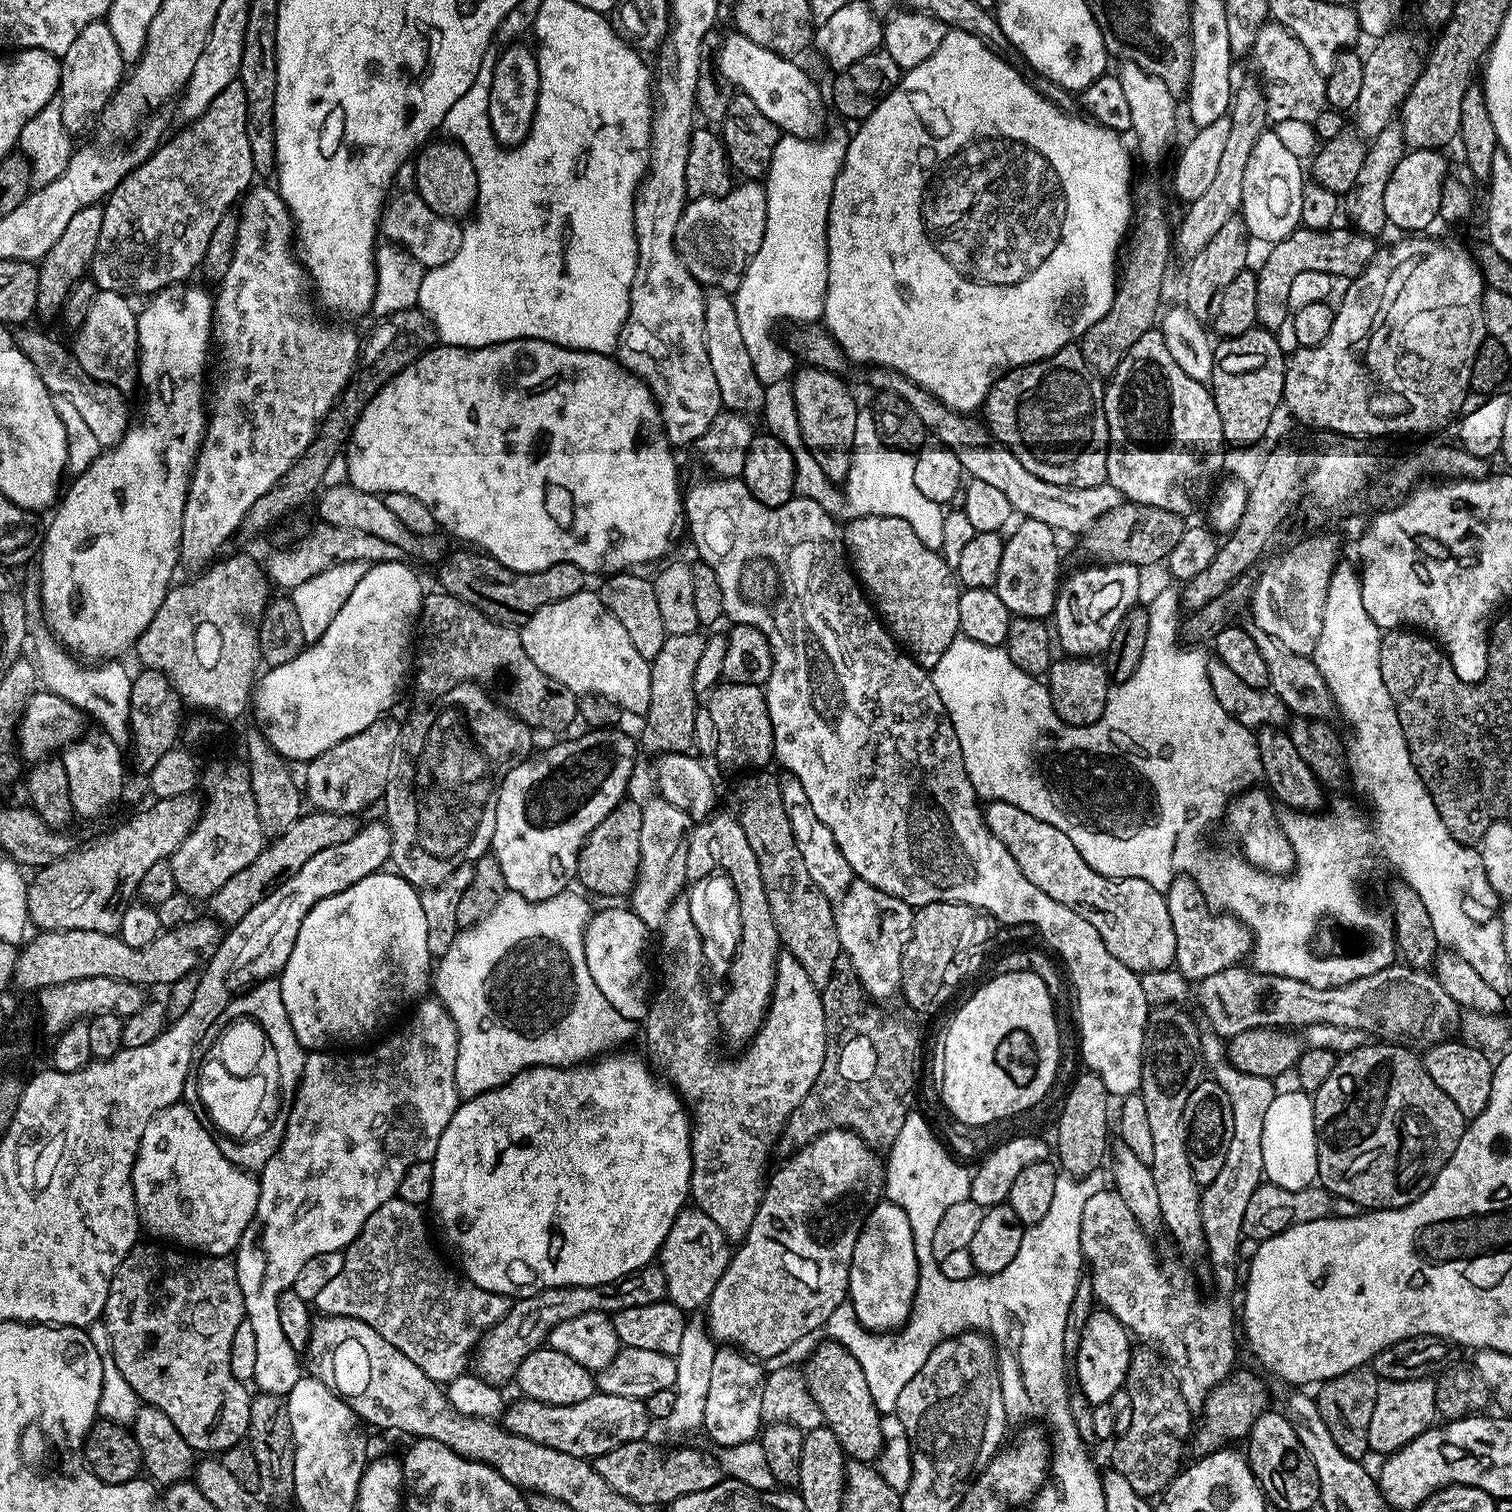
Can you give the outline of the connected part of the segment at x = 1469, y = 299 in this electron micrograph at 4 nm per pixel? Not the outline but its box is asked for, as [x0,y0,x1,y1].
[1283,234,1486,436]

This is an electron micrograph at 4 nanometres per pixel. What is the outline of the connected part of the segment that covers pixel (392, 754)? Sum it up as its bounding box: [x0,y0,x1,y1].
[302,718,402,816]

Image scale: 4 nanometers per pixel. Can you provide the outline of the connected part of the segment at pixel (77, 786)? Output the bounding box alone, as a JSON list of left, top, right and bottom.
[62,735,124,816]

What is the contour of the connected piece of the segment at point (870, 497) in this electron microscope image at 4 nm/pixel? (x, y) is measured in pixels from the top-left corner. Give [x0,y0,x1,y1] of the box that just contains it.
[842,410,946,550]

